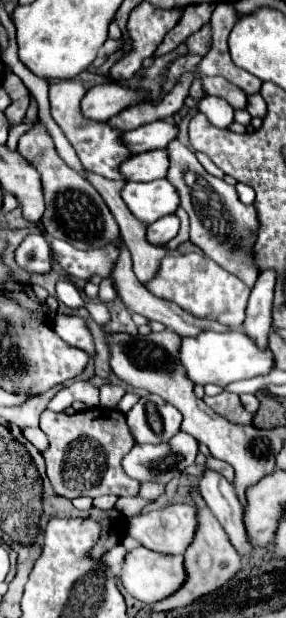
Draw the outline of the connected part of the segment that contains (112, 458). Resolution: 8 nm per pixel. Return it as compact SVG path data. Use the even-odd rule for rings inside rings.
M93 407L67 415L47 409L41 415L41 429L49 439L49 447L43 451L47 477L57 495L75 499L81 495L133 497L139 493L139 481L131 479L121 467L123 457L135 445L121 411Z

